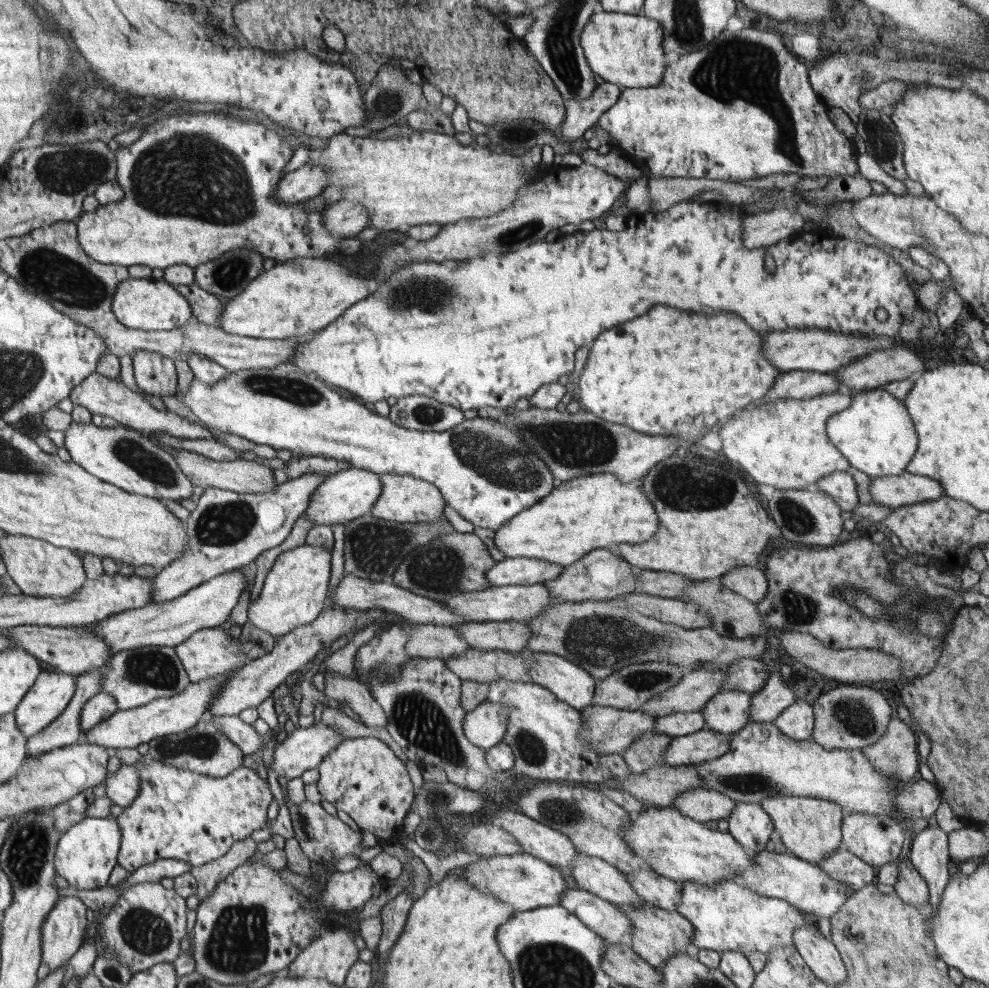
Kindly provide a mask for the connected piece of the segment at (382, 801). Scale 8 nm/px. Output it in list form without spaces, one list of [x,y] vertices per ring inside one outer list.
[[[345,740],[331,754],[327,754],[327,758],[323,758],[317,770],[317,790],[321,798],[325,798],[337,810],[349,814],[361,832],[367,830],[377,838],[387,840],[403,828],[403,822],[411,810],[413,786],[401,760],[397,760],[397,756],[381,740]]]

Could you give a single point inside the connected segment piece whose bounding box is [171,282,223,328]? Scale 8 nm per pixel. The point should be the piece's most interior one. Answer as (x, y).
(205, 307)

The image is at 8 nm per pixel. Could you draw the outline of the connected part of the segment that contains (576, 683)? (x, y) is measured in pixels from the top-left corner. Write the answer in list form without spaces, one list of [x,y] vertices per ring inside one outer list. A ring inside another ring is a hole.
[[[521,650],[513,652],[513,656],[529,660],[531,662],[529,678],[533,680],[533,684],[553,692],[561,702],[567,702],[575,710],[593,704],[597,680],[577,664],[571,664],[567,658],[561,658],[551,652]]]

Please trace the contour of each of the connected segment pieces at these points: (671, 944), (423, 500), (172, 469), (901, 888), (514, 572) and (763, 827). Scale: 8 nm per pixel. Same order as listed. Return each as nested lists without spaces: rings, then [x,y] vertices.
[[[645,902],[641,906],[627,906],[627,904],[625,906],[613,904],[613,906],[617,906],[625,916],[629,916],[629,922],[633,924],[633,930],[629,934],[629,946],[649,966],[659,970],[667,962],[667,958],[677,954],[687,954],[687,946],[691,944],[691,934],[695,932],[695,926],[681,914],[661,910]]]
[[[391,474],[379,476],[379,482],[383,484],[383,496],[379,498],[379,502],[375,502],[375,508],[371,510],[373,518],[397,524],[431,524],[435,520],[445,518],[443,494],[429,482],[411,476],[391,476]]]
[[[71,422],[71,426],[65,432],[65,450],[73,464],[81,466],[85,472],[95,476],[97,480],[103,480],[123,492],[131,492],[135,496],[143,498],[165,498],[173,502],[187,500],[193,496],[193,486],[187,476],[183,476],[179,464],[167,454],[167,450],[161,444],[155,444],[149,436],[123,428],[101,428],[93,424],[81,424]]]
[[[897,858],[893,864],[899,868],[899,876],[895,882],[895,896],[899,896],[905,904],[913,908],[925,908],[929,904],[929,888],[925,878],[917,872],[917,868],[903,858]]]
[[[505,558],[487,570],[491,586],[529,586],[557,578],[565,566],[533,558]]]
[[[737,802],[727,822],[729,834],[749,856],[765,850],[771,832],[775,830],[771,816],[761,806],[755,806],[751,802]]]

